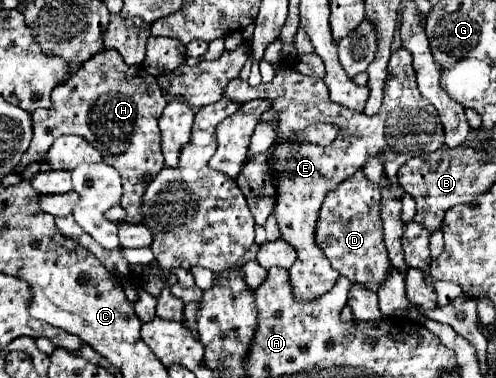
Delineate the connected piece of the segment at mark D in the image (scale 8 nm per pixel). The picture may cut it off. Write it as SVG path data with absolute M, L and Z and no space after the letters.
M355 172L347 184L339 184L335 192L329 192L319 212L315 238L327 254L331 266L341 276L347 276L351 282L359 282L377 292L379 282L391 268L379 224L379 186L367 182L363 172Z

